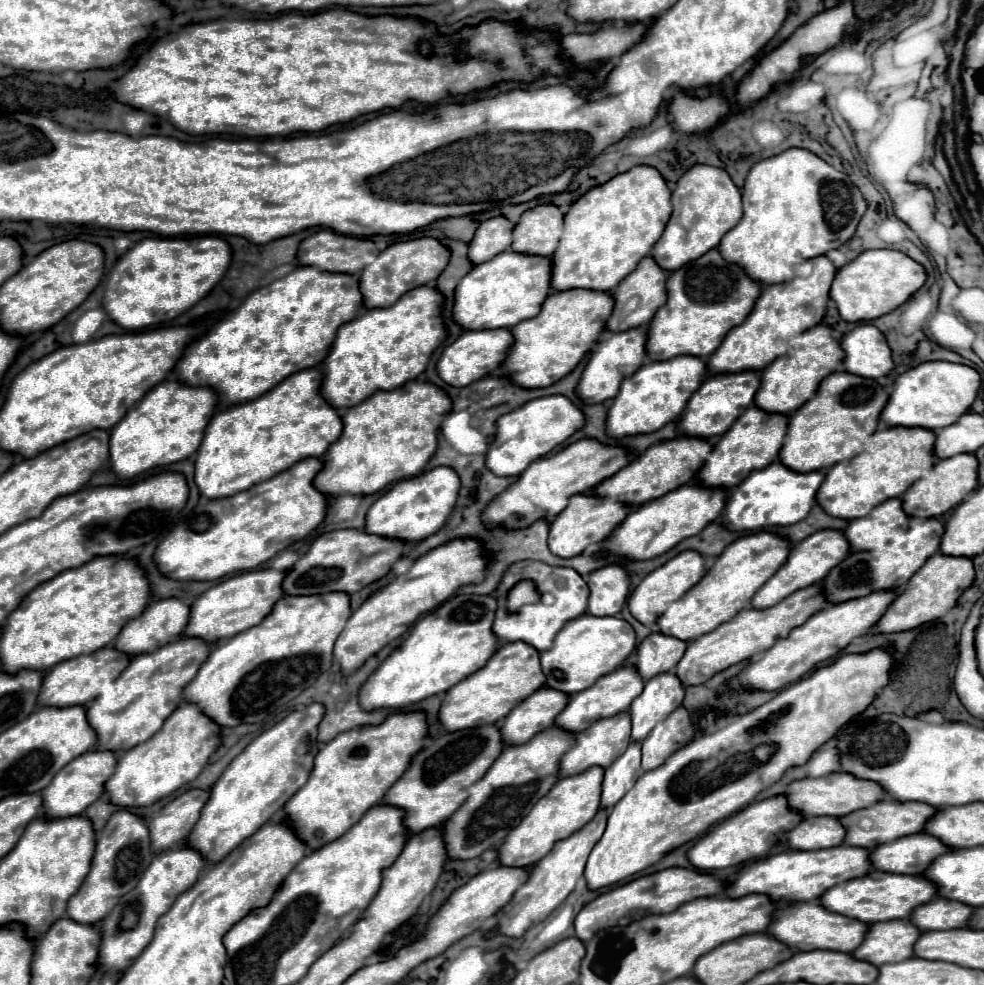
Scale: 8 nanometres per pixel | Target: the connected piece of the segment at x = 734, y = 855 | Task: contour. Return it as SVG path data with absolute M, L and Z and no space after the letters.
M780 795L770 797L760 803L752 803L742 811L734 813L732 817L714 825L714 829L710 829L704 837L698 839L698 843L694 843L694 847L688 849L686 857L700 871L724 869L724 867L740 865L752 859L760 859L768 855L768 851L776 843L782 843L786 831L794 829L800 823L800 819L802 819L800 815L790 815L790 811L786 811L786 803L782 803Z

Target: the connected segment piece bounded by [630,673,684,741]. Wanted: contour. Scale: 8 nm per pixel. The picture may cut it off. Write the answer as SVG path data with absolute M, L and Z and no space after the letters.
M670 673L656 675L644 683L644 691L630 705L632 719L632 741L642 741L654 723L660 723L678 709L684 699L684 687L678 687L678 679Z

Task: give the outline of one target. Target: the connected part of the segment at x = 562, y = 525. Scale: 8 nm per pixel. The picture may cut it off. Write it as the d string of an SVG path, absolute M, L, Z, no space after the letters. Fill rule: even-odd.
M590 493L574 495L568 501L566 509L550 523L548 549L558 557L576 557L588 545L594 545L594 543L600 543L602 539L606 539L606 535L610 535L610 531L618 523L622 523L622 519L626 517L626 511L630 511L630 507L626 507L624 503L618 503L616 499L592 497Z

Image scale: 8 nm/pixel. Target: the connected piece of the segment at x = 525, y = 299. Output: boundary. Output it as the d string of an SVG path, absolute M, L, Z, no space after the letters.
M506 249L494 259L474 265L454 289L454 323L462 329L510 329L518 319L530 319L538 311L538 303L550 293L550 259L534 255L518 255Z

